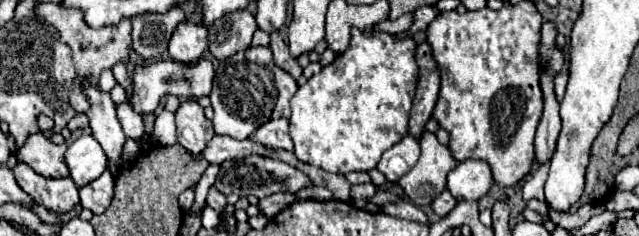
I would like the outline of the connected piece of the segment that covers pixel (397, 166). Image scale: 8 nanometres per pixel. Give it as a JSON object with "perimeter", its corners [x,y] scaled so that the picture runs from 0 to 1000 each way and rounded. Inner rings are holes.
{"perimeter":[[[635,576],[629,602],[613,619],[598,653],[598,678],[592,686],[592,720],[610,763],[623,771],[626,746],[632,746],[645,695],[651,695],[657,661],[657,619],[648,576]]]}

